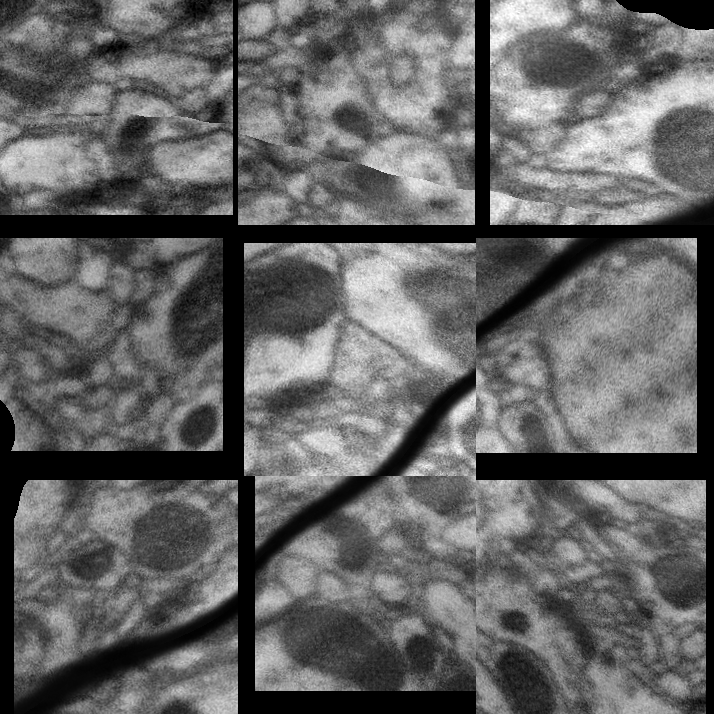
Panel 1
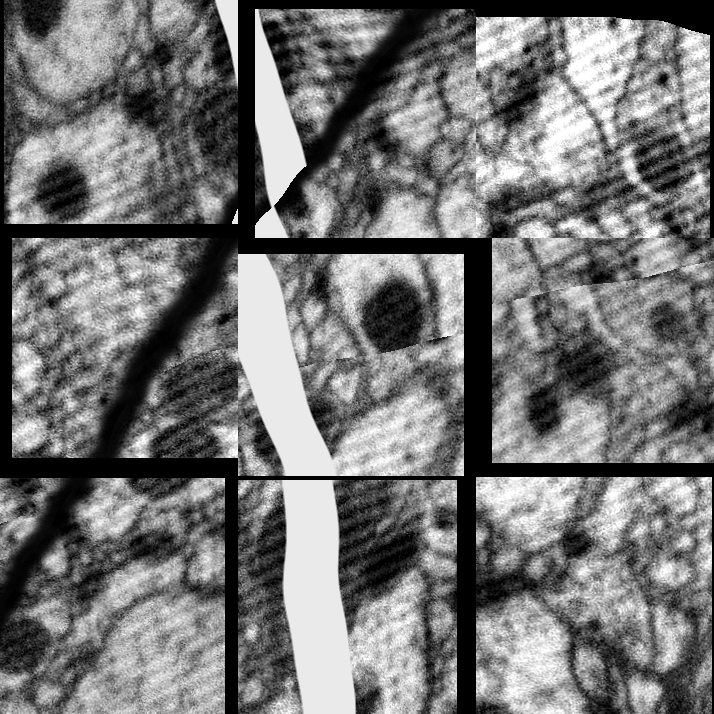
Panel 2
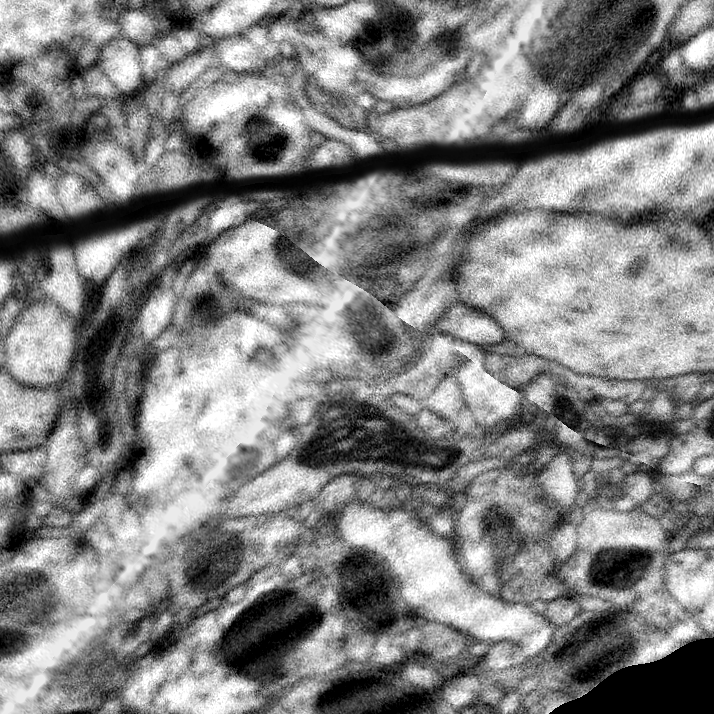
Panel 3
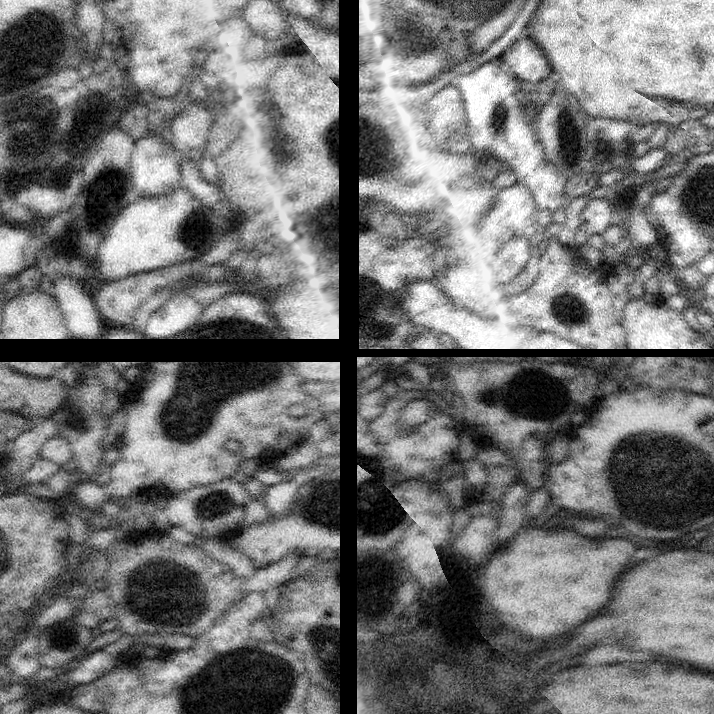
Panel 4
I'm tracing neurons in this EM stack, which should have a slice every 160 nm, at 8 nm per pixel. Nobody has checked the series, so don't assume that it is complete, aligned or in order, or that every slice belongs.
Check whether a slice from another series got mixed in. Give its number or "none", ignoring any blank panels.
none

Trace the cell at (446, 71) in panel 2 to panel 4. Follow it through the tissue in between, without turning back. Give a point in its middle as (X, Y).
(32, 324)

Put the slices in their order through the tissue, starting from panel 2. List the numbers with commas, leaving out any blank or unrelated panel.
2, 1, 4, 3

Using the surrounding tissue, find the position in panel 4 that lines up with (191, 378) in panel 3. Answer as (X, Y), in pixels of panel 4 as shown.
(186, 406)

